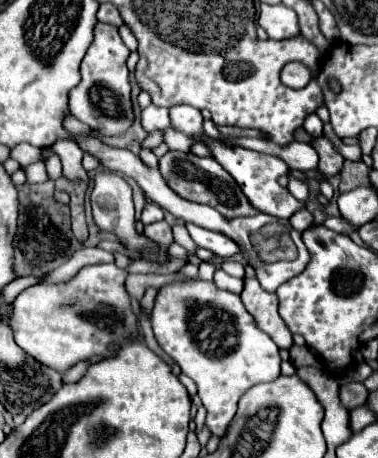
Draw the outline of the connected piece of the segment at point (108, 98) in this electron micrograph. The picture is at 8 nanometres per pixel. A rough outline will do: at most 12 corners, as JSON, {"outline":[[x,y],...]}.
{"outline":[[98,22],[70,90],[72,114],[102,136],[134,122],[118,28]]}

